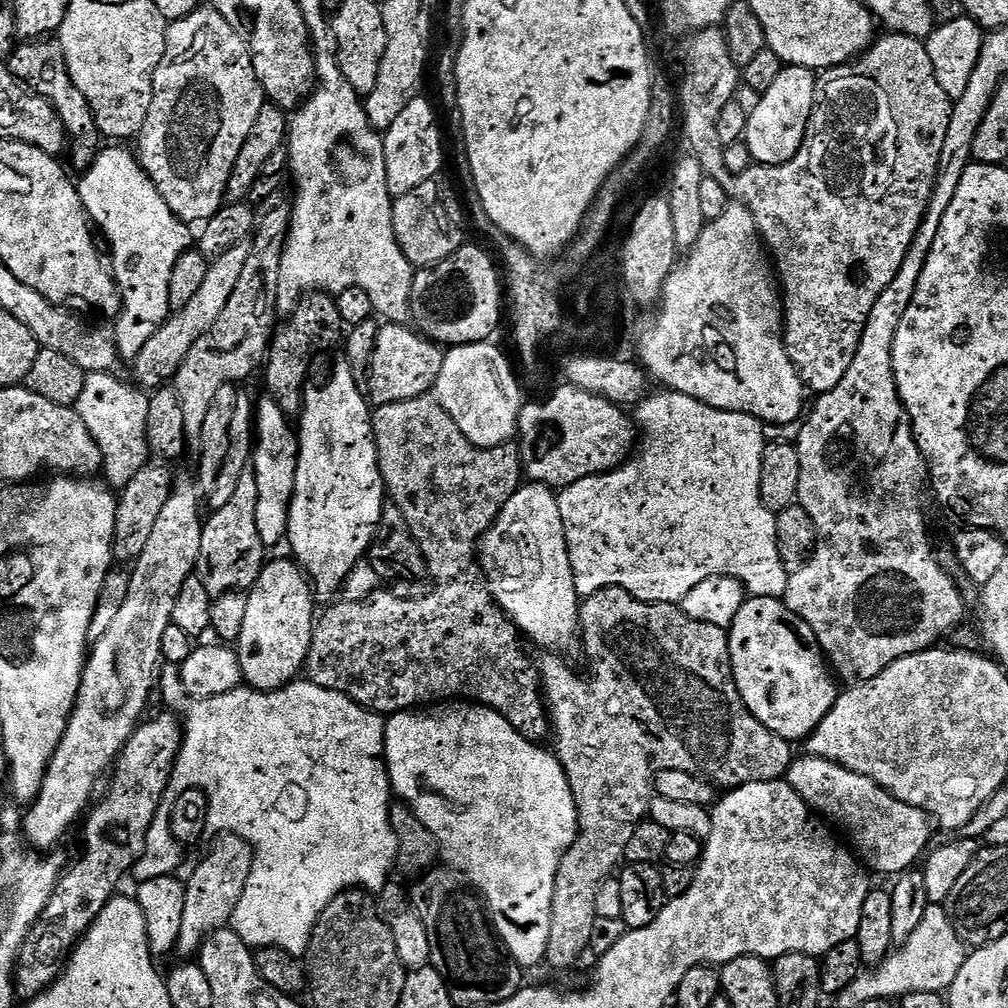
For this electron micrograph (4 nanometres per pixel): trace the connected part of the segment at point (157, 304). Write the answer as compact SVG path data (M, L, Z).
M108 146L104 153L93 159L84 176L78 180L80 202L91 223L100 227L102 235L108 239L108 248L112 251L110 271L120 293L120 310L114 320L114 337L116 339L116 355L121 361L135 361L138 350L154 338L154 334L167 322L170 315L170 274L174 272L174 262L183 252L189 251L194 236L188 233L189 225L180 220L170 210L170 206L162 198L162 194L154 186L154 182L140 167L135 155L127 152L124 146Z

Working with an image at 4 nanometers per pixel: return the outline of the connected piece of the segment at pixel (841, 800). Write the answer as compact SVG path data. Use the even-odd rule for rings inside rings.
M805 755L803 759L795 761L788 769L788 785L808 803L813 813L822 814L825 821L833 820L848 835L847 843L873 873L899 877L911 869L908 867L916 859L919 861L925 855L929 847L930 825L930 818L925 812L894 799L883 788L877 788L870 778L846 770L840 764L824 760L821 756Z

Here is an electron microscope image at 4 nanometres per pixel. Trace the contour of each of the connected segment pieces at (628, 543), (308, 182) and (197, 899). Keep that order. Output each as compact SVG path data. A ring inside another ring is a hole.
M667 391L652 395L645 395L634 408L634 424L639 436L635 455L619 468L582 478L559 493L576 595L587 598L603 588L621 588L643 604L676 606L694 586L715 576L730 576L743 582L753 597L781 599L790 575L782 562L774 562L774 556L760 556L752 562L750 546L740 544L740 540L744 540L744 524L748 524L748 520L744 520L748 508L744 508L744 504L724 504L724 508L720 508L720 500L748 500L748 496L756 496L760 489L765 425L750 414L723 412L681 392L671 393L672 408L667 408ZM724 512L732 512L732 516L724 520Z
M330 53L315 57L314 76L314 87L291 117L286 137L287 167L296 183L296 201L290 211L288 235L280 259L279 287L289 288L292 292L312 292L308 294L339 294L360 288L371 295L373 305L378 306L379 315L381 312L385 321L407 321L414 266L406 254L402 254L394 234L394 198L388 192L381 133L373 129L361 97L356 97L352 89L353 81L345 77L341 63L337 63Z
M220 838L216 845L208 852L208 857L192 872L192 877L186 880L185 905L182 911L181 932L178 934L175 951L181 952L184 958L192 958L199 953L205 940L212 935L229 927L234 910L242 898L242 890L248 881L248 875L252 869L252 845L239 838Z

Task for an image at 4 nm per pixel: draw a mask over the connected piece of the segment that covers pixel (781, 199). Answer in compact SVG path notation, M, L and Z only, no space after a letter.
M896 32L896 33L894 33L894 34L893 34L893 36L884 36L884 37L882 37L882 36L883 36L883 35L881 35L881 36L880 36L880 37L879 37L879 39L877 39L877 40L876 40L876 41L875 41L875 43L873 43L873 45L872 45L872 47L871 47L871 48L869 48L869 49L868 49L868 51L867 51L867 52L861 52L861 53L860 53L860 55L859 55L859 56L857 56L857 57L856 57L856 59L855 59L855 60L853 60L853 61L851 61L851 62L849 62L849 63L847 63L847 64L841 64L841 65L840 65L840 67L839 67L839 68L830 68L830 69L827 69L827 70L824 70L824 71L821 71L821 72L820 72L820 73L819 73L819 76L818 76L818 80L819 80L819 83L820 83L820 85L819 85L819 87L817 87L817 90L816 90L816 97L815 97L815 98L814 98L814 102L813 102L813 103L812 103L812 113L811 113L811 114L810 114L810 118L809 118L809 119L808 119L808 125L807 125L807 126L806 126L806 134L805 134L805 135L804 135L804 145L802 145L802 147L801 147L801 148L800 148L800 149L799 149L799 150L798 150L798 154L794 154L794 158L793 158L793 159L792 159L792 160L791 160L791 161L790 161L790 162L786 162L786 163L785 163L785 164L765 164L765 165L763 165L763 166L751 166L751 167L750 167L750 168L748 168L748 169L747 169L747 170L745 170L745 172L744 172L744 173L742 173L742 174L740 174L740 175L737 175L737 176L736 176L736 177L735 177L735 179L733 179L733 180L732 180L732 182L733 182L733 184L732 184L732 188L731 188L731 184L730 184L730 192L731 192L731 195L732 195L732 196L733 196L733 197L735 197L735 199L736 199L736 200L737 200L737 201L739 201L739 203L741 203L741 204L743 204L743 205L744 205L744 207L746 207L746 208L748 208L748 209L749 209L749 210L750 210L750 214L751 214L751 215L752 215L752 217L753 217L753 218L754 218L754 222L755 222L755 223L756 223L756 230L757 230L757 232L759 232L759 234L760 234L760 239L761 239L761 241L763 241L763 243L764 243L764 244L765 244L765 245L766 245L766 248L767 248L767 251L768 251L768 252L769 252L769 253L770 253L770 256L771 256L771 259L772 259L772 260L773 260L773 261L774 261L774 268L775 268L775 271L776 271L776 272L777 272L777 273L778 273L778 284L779 284L779 287L780 287L780 288L781 288L781 289L782 289L782 339L783 339L783 341L784 341L784 349L785 349L785 350L786 350L786 351L788 351L788 357L790 357L790 359L791 359L791 360L792 360L792 363L793 363L793 364L795 364L795 366L796 366L796 370L797 370L797 372L799 372L799 373L800 373L800 380L801 380L801 382L802 382L802 383L804 383L804 387L805 387L805 389L808 389L808 390L811 390L811 391L812 391L812 388L813 388L813 390L814 390L814 391L816 391L816 394L823 394L823 393L826 393L826 392L829 392L829 391L830 391L830 390L834 390L834 386L838 386L838 382L842 382L842 378L843 378L843 377L844 377L844 375L845 375L845 374L846 374L846 370L850 370L850 362L851 362L851 361L852 361L852 359L853 359L853 358L854 358L854 354L855 354L855 353L856 353L856 351L857 351L857 350L858 350L858 346L859 346L859 345L860 345L860 339L861 339L861 338L862 338L862 334L863 334L863 333L864 333L864 327L865 327L865 326L866 326L866 322L867 322L867 321L868 321L868 319L869 319L869 318L870 318L870 310L874 310L874 302L878 302L878 298L879 298L879 297L880 297L880 296L881 296L881 294L883 294L883 293L884 293L884 292L885 292L885 290L886 290L886 289L888 289L888 288L889 288L889 286L890 286L890 285L892 285L892 283L894 283L894 282L895 282L895 281L896 281L896 275L898 275L898 274L899 274L899 273L900 273L900 272L901 272L901 271L902 271L902 269L903 269L903 268L904 268L904 267L905 267L905 264L904 264L904 258L905 258L905 257L906 257L906 256L907 256L907 254L908 254L908 247L910 247L910 246L911 246L911 244L912 244L912 239L914 239L914 238L915 238L915 236L916 236L916 231L918 231L918 230L919 230L919 228L920 228L920 223L922 223L922 222L923 222L923 220L924 220L924 211L926 211L926 210L927 210L927 208L928 208L928 199L930 199L930 198L931 198L931 199L933 199L933 196L934 196L934 189L935 189L935 187L936 187L936 173L937 173L937 171L938 171L938 169L939 169L939 166L940 166L940 155L941 155L941 154L942 154L942 146L943 146L943 145L944 145L944 143L945 143L945 142L946 142L946 130L950 130L950 118L951 118L951 117L952 117L952 106L953 106L953 101L952 101L952 100L951 100L951 99L950 99L950 94L949 94L949 92L947 92L947 91L946 91L946 90L942 90L942 86L941 86L941 85L940 85L940 83L939 83L939 82L938 82L938 78L937 78L937 77L936 77L936 76L934 76L934 75L931 75L931 74L930 74L930 72L929 72L929 69L928 69L928 68L927 68L927 67L926 67L926 65L927 65L927 64L928 64L928 46L927 46L927 43L925 43L925 41L924 41L924 40L923 40L923 39L920 39L920 40L915 40L915 38L914 38L914 37L912 37L912 36L903 36L903 34L902 34L902 33L900 33L900 32Z

